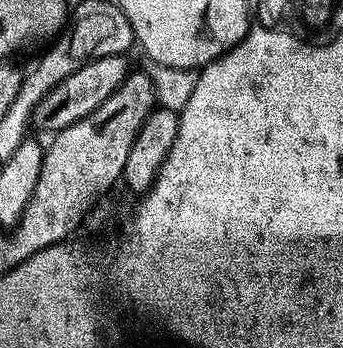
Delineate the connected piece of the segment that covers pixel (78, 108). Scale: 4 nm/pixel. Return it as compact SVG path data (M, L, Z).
M126 55L100 57L76 69L76 73L64 77L64 81L60 81L60 85L56 85L56 89L52 89L52 93L48 93L44 101L40 101L40 105L36 105L32 120L33 130L57 133L68 125L88 117L88 113L100 109L100 105L104 105L104 101L108 101L108 97L112 97L112 93L120 89L126 76L131 74L132 66L130 67L128 60Z

